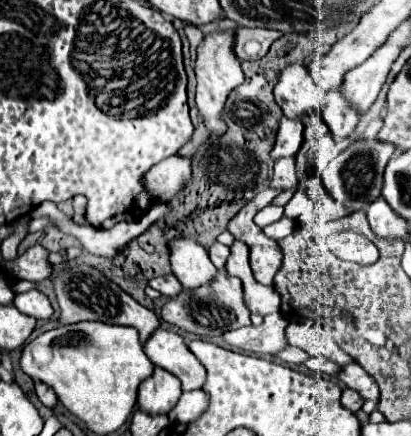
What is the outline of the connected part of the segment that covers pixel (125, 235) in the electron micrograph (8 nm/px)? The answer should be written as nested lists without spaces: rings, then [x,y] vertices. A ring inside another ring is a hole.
[[[153,202],[153,206],[147,208],[139,220],[135,220],[135,222],[123,220],[109,230],[97,230],[91,226],[77,226],[65,216],[57,222],[59,222],[59,226],[63,226],[63,232],[75,234],[83,248],[89,253],[112,258],[113,254],[117,254],[117,250],[121,250],[131,238],[137,238],[139,234],[143,234],[157,218],[161,218],[167,212],[169,212],[169,208],[163,202]]]

